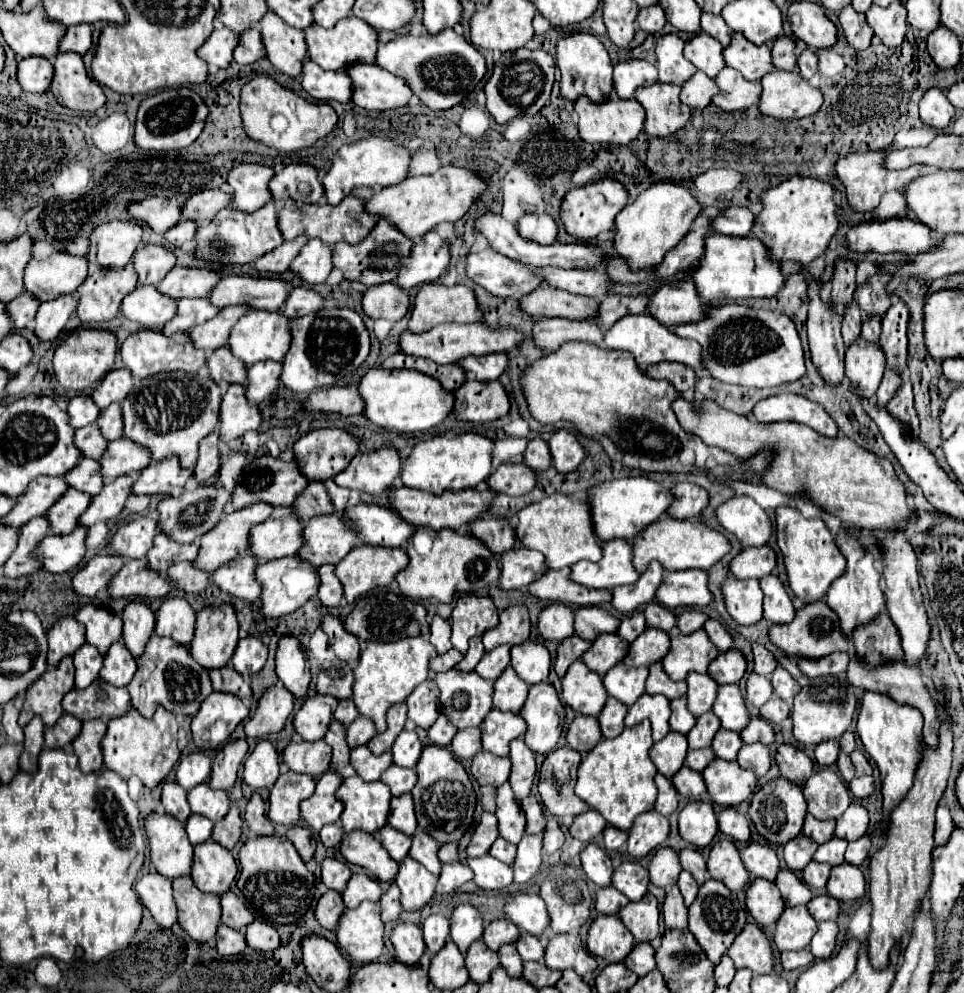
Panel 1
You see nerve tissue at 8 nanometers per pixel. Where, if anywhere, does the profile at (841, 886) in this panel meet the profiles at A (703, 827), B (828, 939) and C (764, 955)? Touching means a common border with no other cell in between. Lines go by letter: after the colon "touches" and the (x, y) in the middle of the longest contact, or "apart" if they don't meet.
A: apart
B: apart
C: apart

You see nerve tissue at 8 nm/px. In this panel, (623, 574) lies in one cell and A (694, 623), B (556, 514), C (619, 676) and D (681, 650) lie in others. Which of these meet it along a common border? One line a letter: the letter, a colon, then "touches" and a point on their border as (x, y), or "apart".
A: apart
B: touches (589, 559)
C: apart
D: apart

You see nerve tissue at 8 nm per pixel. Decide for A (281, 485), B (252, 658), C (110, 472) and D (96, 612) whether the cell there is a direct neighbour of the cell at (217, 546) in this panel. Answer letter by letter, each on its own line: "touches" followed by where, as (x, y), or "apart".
A: touches (250, 504)
B: apart
C: apart
D: apart

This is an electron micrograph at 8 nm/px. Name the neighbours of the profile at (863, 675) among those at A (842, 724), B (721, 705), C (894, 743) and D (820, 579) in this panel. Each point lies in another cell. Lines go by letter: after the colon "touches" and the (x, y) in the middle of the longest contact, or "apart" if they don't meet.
A: touches (850, 681)
B: apart
C: touches (906, 705)
D: apart

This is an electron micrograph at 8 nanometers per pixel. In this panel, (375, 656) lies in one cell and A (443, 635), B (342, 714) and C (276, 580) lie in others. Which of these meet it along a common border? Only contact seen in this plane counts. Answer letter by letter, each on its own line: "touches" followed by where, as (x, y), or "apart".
A: touches (433, 645)
B: touches (355, 705)
C: apart

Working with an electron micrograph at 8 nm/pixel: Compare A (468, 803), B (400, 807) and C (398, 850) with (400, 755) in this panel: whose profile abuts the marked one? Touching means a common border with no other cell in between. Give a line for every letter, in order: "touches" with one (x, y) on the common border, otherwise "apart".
A: touches (420, 755)
B: apart
C: apart

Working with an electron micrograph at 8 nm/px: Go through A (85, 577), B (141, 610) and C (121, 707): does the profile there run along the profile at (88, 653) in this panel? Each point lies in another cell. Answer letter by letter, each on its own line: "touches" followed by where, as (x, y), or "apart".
A: apart
B: apart
C: touches (86, 686)

